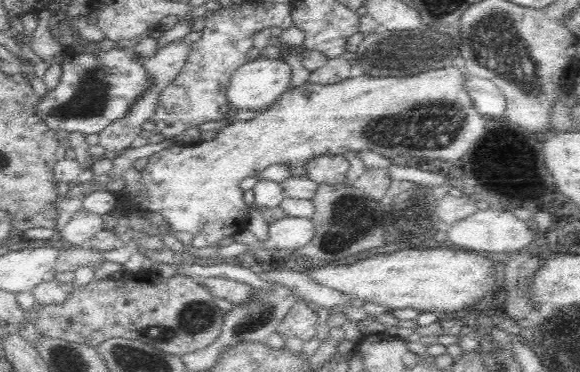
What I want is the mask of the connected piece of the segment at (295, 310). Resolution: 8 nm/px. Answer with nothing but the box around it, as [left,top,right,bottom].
[275,299,317,342]

